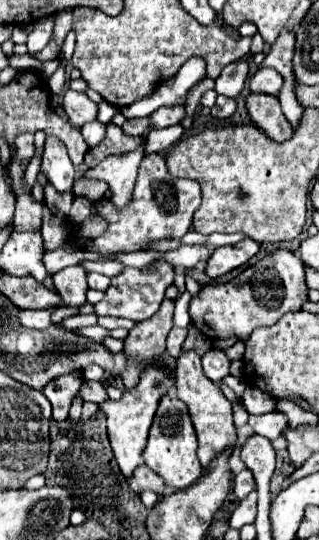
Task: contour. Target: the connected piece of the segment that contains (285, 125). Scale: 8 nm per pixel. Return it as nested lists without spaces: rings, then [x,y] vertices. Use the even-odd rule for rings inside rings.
[[[250,93],[246,97],[246,109],[250,119],[260,125],[274,141],[286,141],[290,137],[290,123],[286,121],[278,97],[264,95],[264,93]]]

